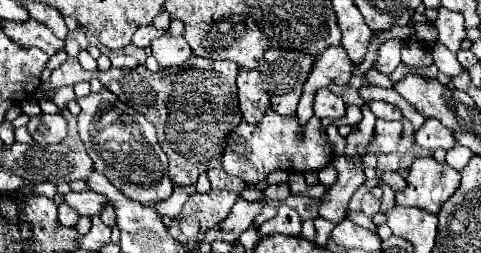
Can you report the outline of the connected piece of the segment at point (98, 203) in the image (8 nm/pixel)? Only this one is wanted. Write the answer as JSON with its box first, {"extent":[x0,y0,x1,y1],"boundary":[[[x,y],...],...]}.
{"extent":[64,191,108,217],"boundary":[[[90,191],[90,193],[66,193],[64,201],[68,205],[72,205],[80,215],[88,215],[88,217],[100,215],[102,207],[108,203],[108,199],[104,195],[94,193],[94,191]]]}

